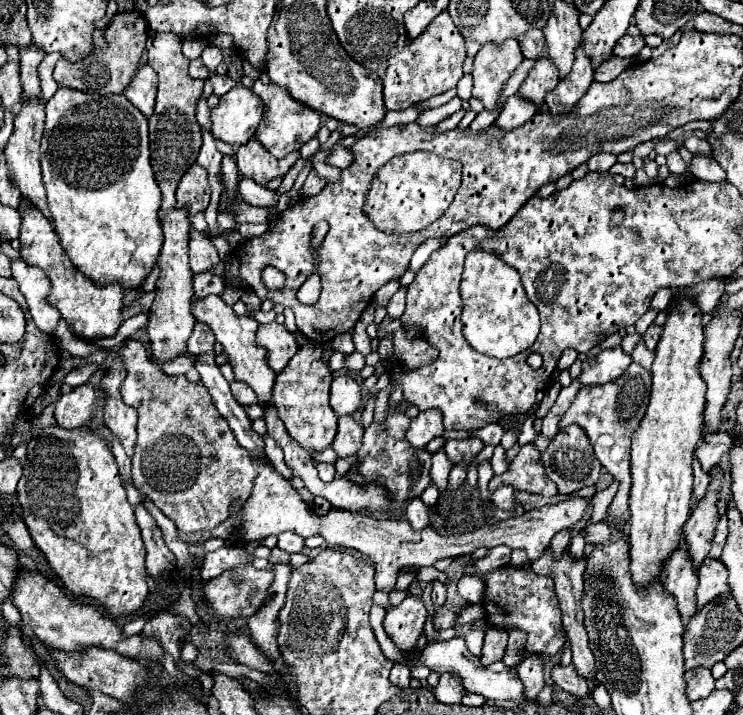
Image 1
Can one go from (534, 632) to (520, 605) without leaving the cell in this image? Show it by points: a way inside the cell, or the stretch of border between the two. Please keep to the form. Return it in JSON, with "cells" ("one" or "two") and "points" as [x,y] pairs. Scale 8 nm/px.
{"cells":"one","points":[[518,618]]}

